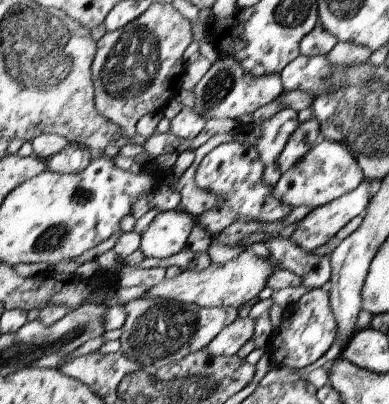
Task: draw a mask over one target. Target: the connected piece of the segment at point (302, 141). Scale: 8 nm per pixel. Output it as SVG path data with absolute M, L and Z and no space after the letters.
M316 118L303 122L301 126L292 133L284 150L280 153L279 169L281 176L293 167L314 144L318 144L321 130Z

